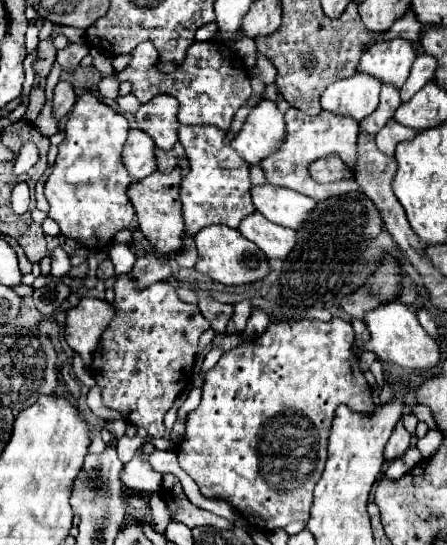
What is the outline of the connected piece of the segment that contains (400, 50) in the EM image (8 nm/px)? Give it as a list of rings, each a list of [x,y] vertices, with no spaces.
[[[396,38],[390,42],[374,44],[368,52],[364,52],[358,62],[356,72],[370,74],[384,84],[402,88],[402,84],[408,78],[414,58],[416,54],[414,54],[412,44],[402,38]]]

